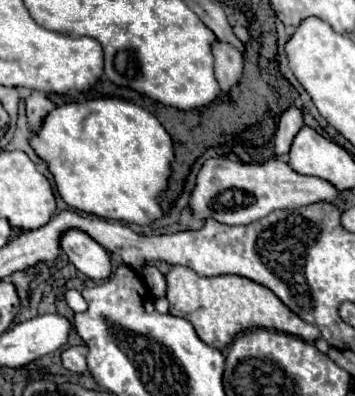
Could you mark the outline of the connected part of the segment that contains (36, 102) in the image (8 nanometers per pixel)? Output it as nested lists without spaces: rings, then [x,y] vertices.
[[[32,91],[32,95],[26,99],[26,117],[32,129],[38,129],[42,125],[42,119],[50,109],[54,109],[54,103],[46,97],[46,93]]]

